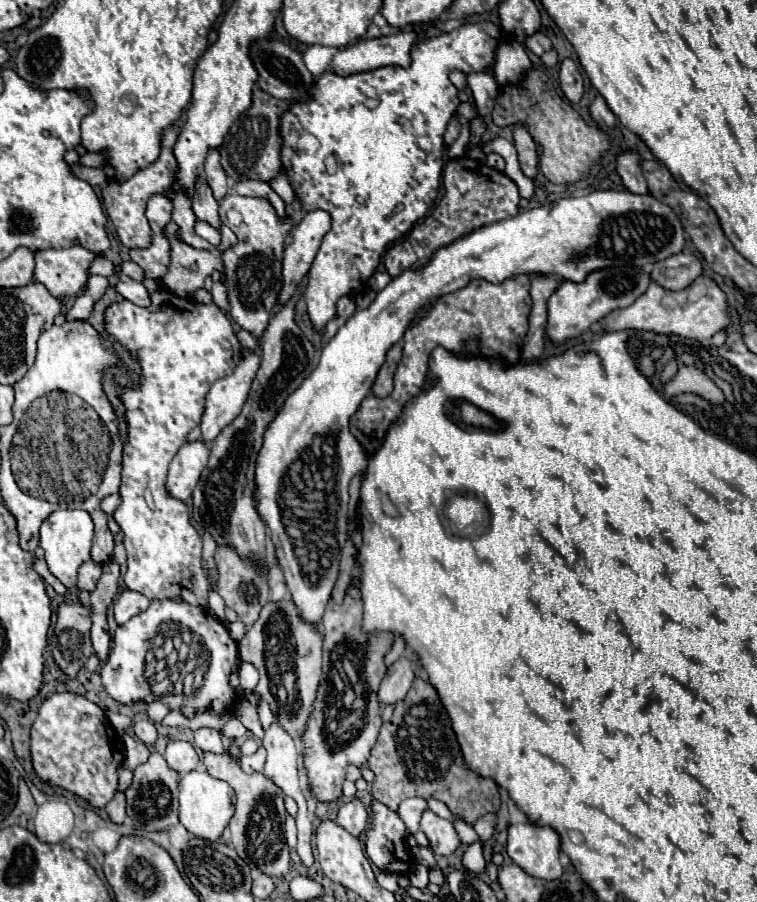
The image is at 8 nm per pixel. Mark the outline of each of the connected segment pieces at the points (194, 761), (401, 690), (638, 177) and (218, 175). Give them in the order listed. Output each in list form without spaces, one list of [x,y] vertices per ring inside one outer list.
[[[182,740],[168,742],[164,758],[166,758],[168,766],[172,766],[172,770],[176,770],[180,776],[196,770],[200,764],[200,758],[198,758],[194,746],[188,742],[182,742]]]
[[[402,656],[398,658],[390,668],[388,674],[384,676],[384,682],[378,690],[378,698],[382,704],[392,704],[400,702],[408,688],[412,686],[414,672],[412,672],[412,656]]]
[[[622,152],[616,160],[616,172],[620,174],[624,186],[636,194],[648,194],[648,184],[642,176],[638,154],[636,152]]]
[[[210,148],[206,154],[206,162],[204,162],[204,178],[208,178],[208,184],[212,186],[216,200],[224,198],[228,192],[228,182],[226,182],[226,174],[220,166],[220,152],[218,148]]]

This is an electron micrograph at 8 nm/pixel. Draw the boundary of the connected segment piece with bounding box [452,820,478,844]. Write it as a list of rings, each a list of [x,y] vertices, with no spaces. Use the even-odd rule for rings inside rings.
[[[452,820],[452,822],[454,822],[454,828],[460,834],[460,838],[462,838],[464,844],[472,844],[472,842],[478,840],[478,835],[472,826],[468,826],[466,822],[458,822],[458,820]]]

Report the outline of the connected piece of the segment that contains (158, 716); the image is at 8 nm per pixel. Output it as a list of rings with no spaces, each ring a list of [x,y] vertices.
[[[154,701],[147,708],[147,715],[154,723],[161,722],[168,713],[167,706],[161,701]]]

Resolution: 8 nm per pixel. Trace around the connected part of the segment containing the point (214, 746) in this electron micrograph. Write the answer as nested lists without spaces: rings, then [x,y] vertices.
[[[198,728],[198,730],[194,732],[194,740],[196,740],[196,746],[198,746],[202,752],[220,754],[220,750],[224,750],[220,732],[214,730],[214,728]]]

